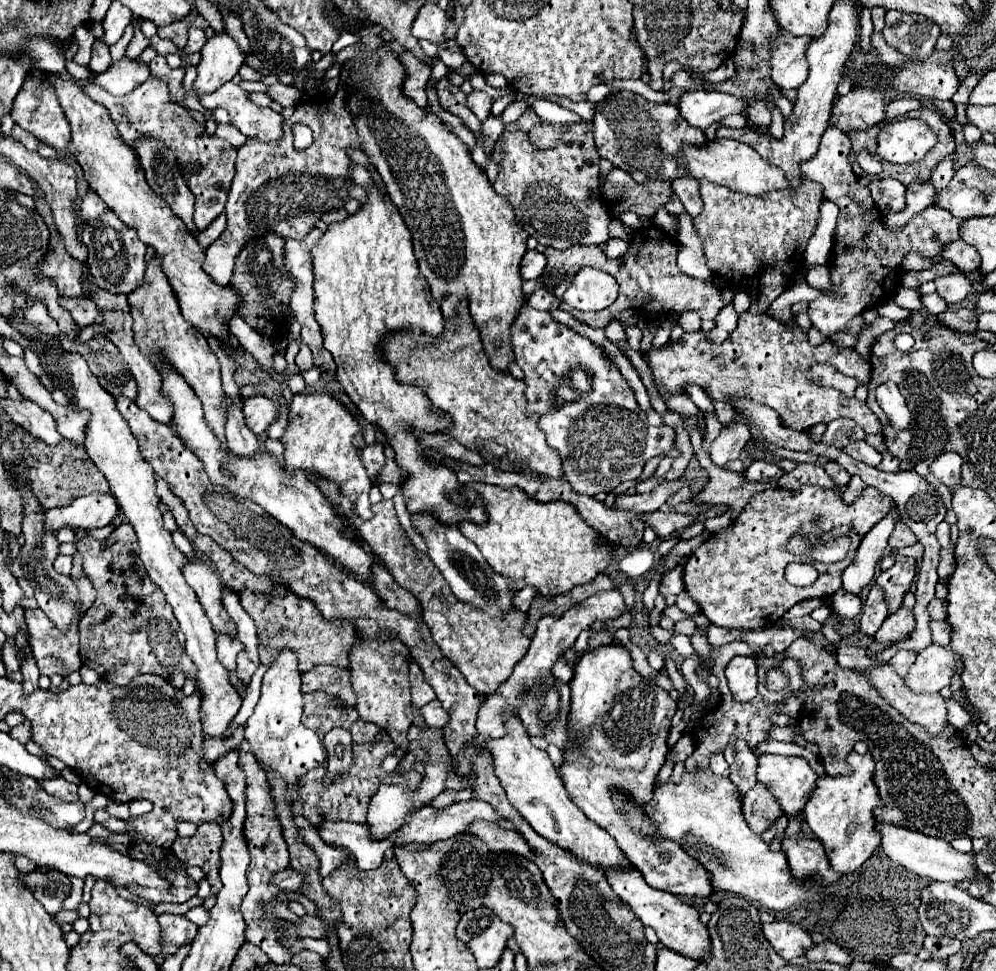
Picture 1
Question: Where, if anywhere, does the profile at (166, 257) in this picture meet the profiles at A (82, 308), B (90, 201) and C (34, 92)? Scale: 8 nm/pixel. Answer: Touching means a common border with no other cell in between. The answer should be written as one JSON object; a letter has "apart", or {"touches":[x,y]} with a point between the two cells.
{"A":"apart","B":{"touches":[100,198]},"C":{"touches":[62,109]}}

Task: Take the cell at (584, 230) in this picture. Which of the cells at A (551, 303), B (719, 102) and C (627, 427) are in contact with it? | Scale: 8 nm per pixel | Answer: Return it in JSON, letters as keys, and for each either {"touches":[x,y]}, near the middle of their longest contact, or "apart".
{"A":"apart","B":"apart","C":"apart"}

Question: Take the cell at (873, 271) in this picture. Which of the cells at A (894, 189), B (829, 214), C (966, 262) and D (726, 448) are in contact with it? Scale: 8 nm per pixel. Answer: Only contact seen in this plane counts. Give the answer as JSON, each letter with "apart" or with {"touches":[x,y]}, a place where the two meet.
{"A":{"touches":[874,201]},"B":{"touches":[835,226]},"C":{"touches":[946,245]},"D":"apart"}

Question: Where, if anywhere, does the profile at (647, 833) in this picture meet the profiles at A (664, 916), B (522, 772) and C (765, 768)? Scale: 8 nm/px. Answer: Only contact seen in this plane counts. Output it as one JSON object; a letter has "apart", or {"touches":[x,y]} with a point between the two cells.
{"A":{"touches":[650,885]},"B":{"touches":[592,820]},"C":"apart"}

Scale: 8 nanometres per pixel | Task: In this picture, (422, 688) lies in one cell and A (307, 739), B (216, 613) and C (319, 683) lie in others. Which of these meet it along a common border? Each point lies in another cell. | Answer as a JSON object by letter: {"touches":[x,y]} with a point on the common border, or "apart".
{"A":"apart","B":"apart","C":"apart"}

